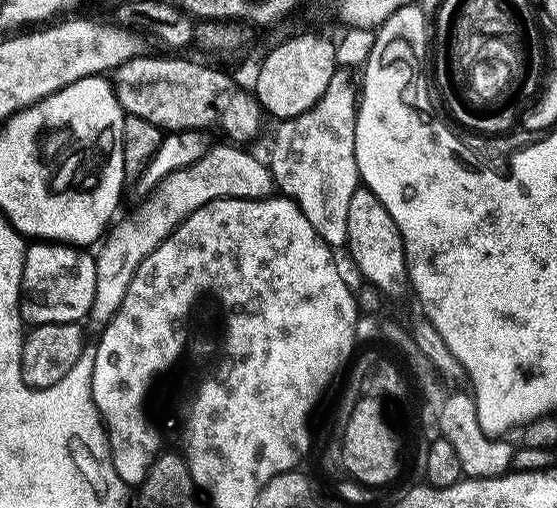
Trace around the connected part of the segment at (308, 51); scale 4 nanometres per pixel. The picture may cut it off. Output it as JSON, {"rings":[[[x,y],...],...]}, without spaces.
{"rings":[[[306,32],[303,36],[290,36],[282,40],[262,60],[258,77],[252,91],[263,113],[275,116],[275,121],[291,120],[293,116],[304,114],[328,90],[328,82],[336,75],[335,41],[326,36],[313,36]]]}

